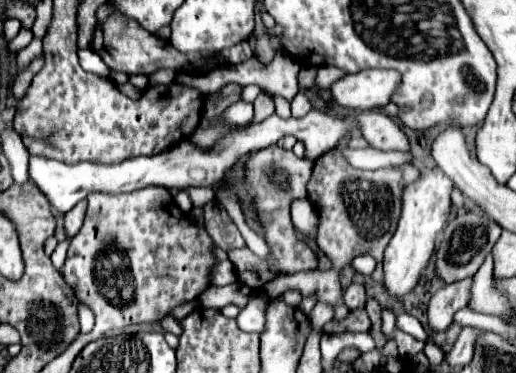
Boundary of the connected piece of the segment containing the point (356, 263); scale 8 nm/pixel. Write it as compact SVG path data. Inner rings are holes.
M358 256L358 258L352 260L352 268L354 268L356 272L364 274L364 276L370 276L370 274L374 272L374 268L376 268L376 262L374 262L374 258L370 258L370 256Z

